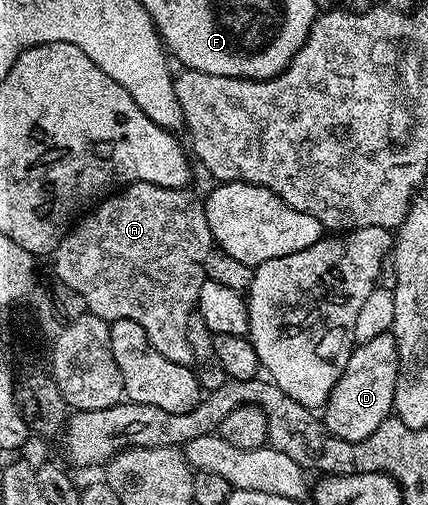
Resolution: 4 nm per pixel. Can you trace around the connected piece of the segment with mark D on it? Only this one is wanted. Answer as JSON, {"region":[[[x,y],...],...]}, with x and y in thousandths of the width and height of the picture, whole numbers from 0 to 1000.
{"region":[[[914,659],[825,685],[808,731],[799,747],[790,747],[766,796],[752,808],[752,836],[769,857],[799,873],[846,873],[864,865],[864,857],[918,820],[916,796],[932,737],[930,683]]]}

